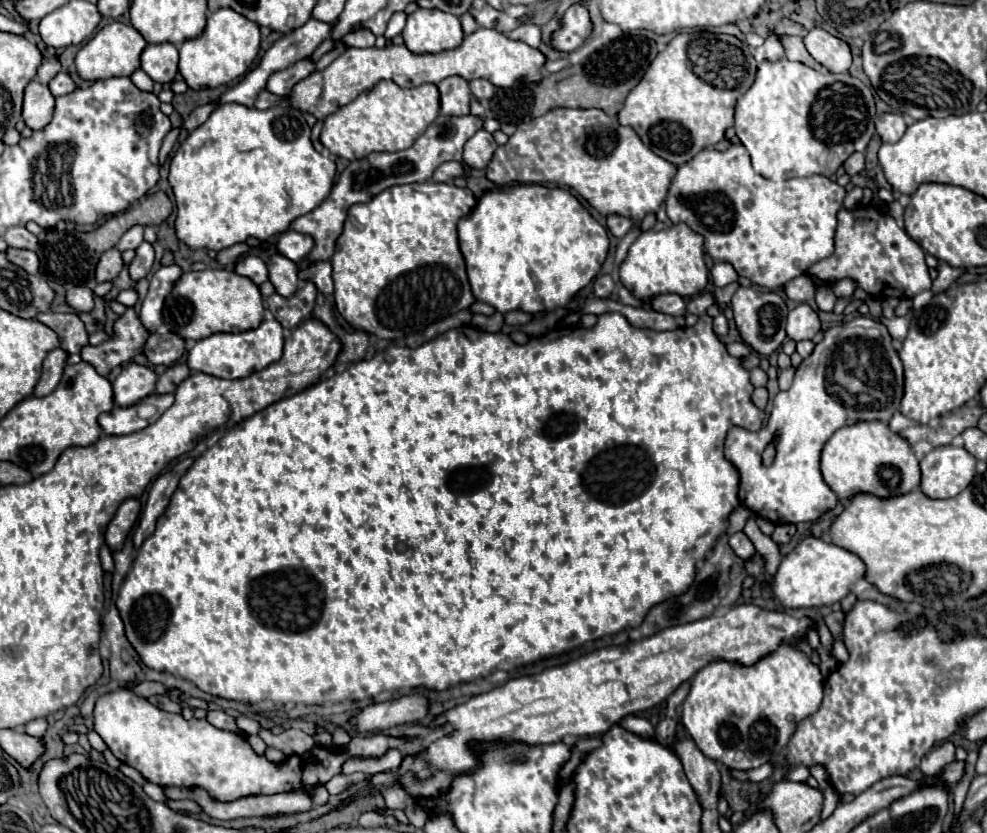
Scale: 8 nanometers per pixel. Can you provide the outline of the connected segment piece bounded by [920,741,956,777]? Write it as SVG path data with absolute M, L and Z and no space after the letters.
M944 741L940 747L934 747L934 749L922 759L922 765L920 765L922 773L928 775L928 777L932 777L932 775L936 775L938 771L942 771L944 765L948 765L948 763L952 763L952 761L956 759L954 751L956 751L956 747L954 747L954 743L950 743L950 741Z

